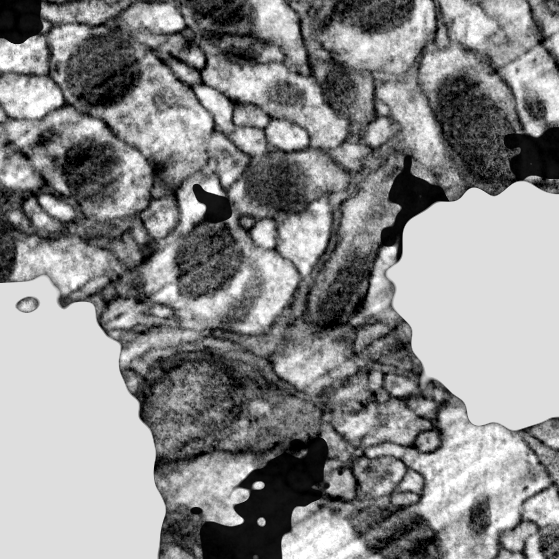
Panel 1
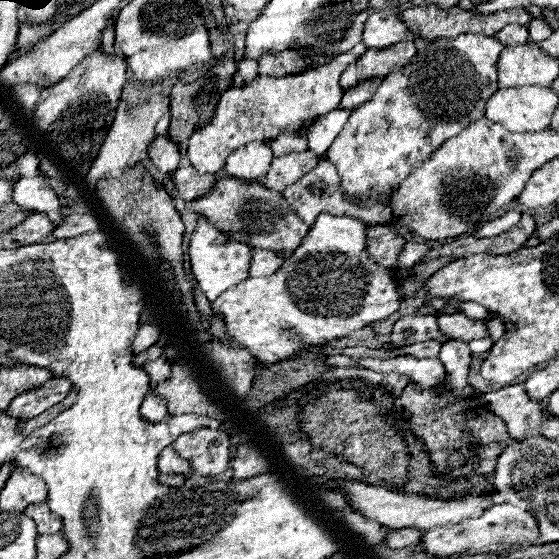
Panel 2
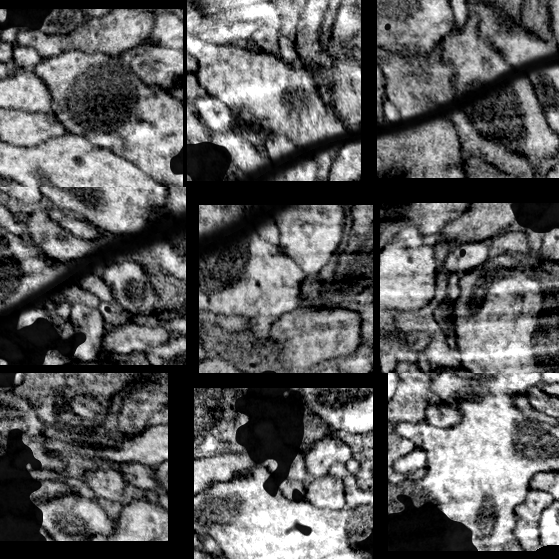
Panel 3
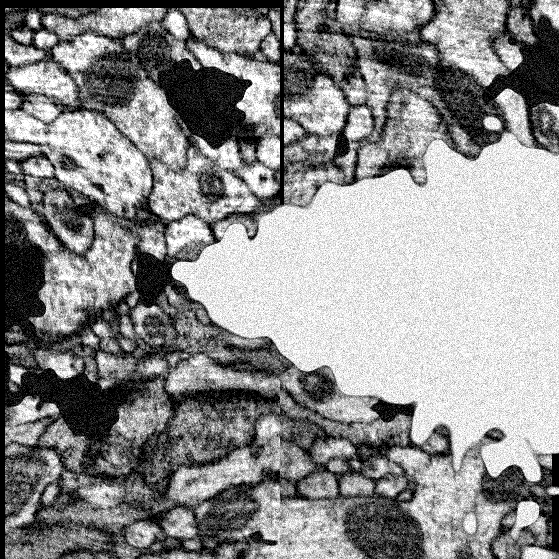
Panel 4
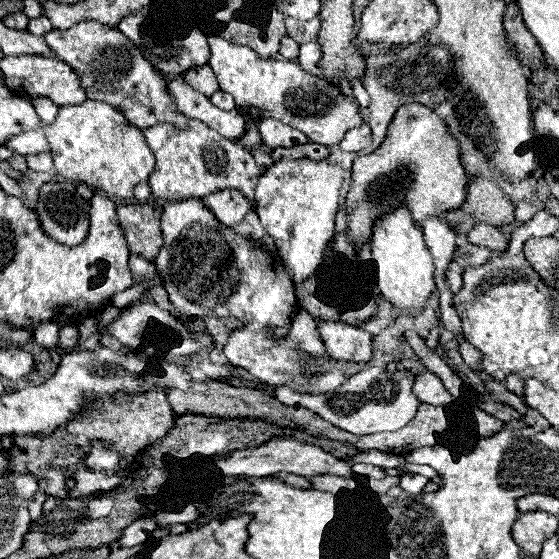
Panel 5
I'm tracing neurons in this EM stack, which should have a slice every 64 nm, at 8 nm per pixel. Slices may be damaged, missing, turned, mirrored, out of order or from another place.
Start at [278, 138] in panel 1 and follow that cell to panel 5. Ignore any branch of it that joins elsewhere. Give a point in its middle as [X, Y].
[276, 135]

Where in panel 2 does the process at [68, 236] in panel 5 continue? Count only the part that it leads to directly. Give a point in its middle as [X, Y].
[506, 244]

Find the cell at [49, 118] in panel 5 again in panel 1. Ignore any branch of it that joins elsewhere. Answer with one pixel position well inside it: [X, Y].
[26, 98]

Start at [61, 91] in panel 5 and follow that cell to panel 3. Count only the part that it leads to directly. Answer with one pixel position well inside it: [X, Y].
[26, 91]

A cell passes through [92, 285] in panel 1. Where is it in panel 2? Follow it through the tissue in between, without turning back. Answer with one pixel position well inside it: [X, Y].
[474, 311]

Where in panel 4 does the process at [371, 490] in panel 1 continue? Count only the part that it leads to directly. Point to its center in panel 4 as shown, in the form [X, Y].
[377, 468]

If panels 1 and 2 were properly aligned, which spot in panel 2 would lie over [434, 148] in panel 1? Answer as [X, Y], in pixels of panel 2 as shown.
[106, 171]

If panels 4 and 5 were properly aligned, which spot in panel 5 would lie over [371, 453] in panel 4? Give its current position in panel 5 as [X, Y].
[396, 457]

